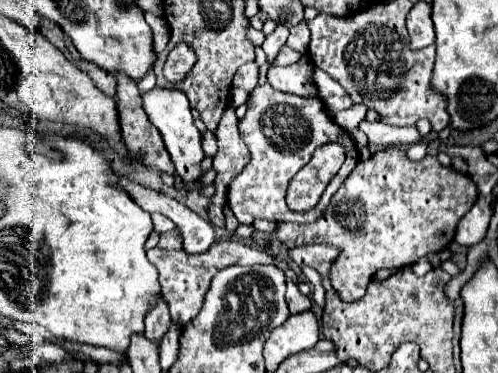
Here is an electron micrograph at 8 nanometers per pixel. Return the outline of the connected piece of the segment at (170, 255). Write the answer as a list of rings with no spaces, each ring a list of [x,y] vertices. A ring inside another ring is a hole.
[[[216,242],[208,254],[189,254],[183,249],[167,251],[154,247],[146,252],[148,260],[156,267],[159,282],[162,284],[162,296],[168,304],[170,318],[178,326],[186,326],[196,312],[200,312],[204,296],[210,288],[214,274],[228,266],[254,266],[254,264],[272,264],[272,256],[266,250],[250,248],[242,242]]]

